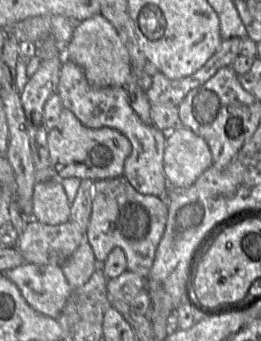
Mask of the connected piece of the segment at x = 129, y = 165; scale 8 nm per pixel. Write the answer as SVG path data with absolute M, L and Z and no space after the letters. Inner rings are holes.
M66 59L60 67L56 94L62 106L70 110L87 128L113 128L127 137L131 152L124 162L123 176L132 187L144 195L160 196L167 189L163 158L168 132L159 130L154 124L144 123L130 104L125 86L93 87L89 84L80 66Z

